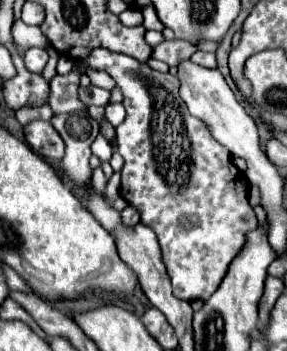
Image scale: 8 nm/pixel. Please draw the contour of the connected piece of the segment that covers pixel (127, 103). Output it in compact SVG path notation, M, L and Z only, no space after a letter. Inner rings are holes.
M96 47L86 59L80 59L78 63L82 71L106 71L124 95L122 103L126 107L126 119L116 127L116 145L124 159L120 195L140 211L140 221L152 227L158 235L174 297L182 301L206 301L220 287L230 261L238 255L246 241L246 233L258 225L256 213L248 203L248 181L244 181L244 173L232 163L230 151L226 151L226 147L222 147L222 143L212 137L208 127L188 113L188 107L178 93L180 83L172 73L160 73L134 57L112 53L104 47ZM158 129L160 149L154 149ZM242 203L248 203L244 217Z

